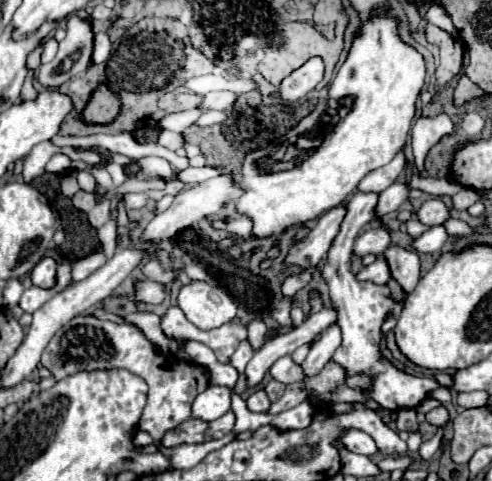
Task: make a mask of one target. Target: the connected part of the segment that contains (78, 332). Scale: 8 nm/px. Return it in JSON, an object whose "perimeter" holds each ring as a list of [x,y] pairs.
{"perimeter":[[[79,315],[67,325],[63,325],[53,335],[51,345],[45,347],[41,365],[45,365],[55,379],[63,379],[71,373],[97,367],[123,367],[145,379],[149,385],[149,401],[143,409],[139,429],[147,431],[155,443],[161,443],[163,435],[169,429],[175,429],[191,417],[191,405],[195,397],[209,383],[207,371],[203,367],[189,365],[187,361],[175,357],[163,359],[163,353],[155,353],[151,349],[151,343],[135,325],[117,325],[111,321],[97,319],[93,315]]]}

